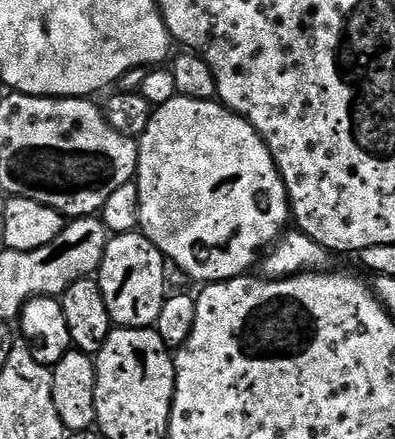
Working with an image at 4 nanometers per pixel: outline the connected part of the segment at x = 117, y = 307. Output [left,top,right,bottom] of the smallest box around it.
[96,231,168,329]

